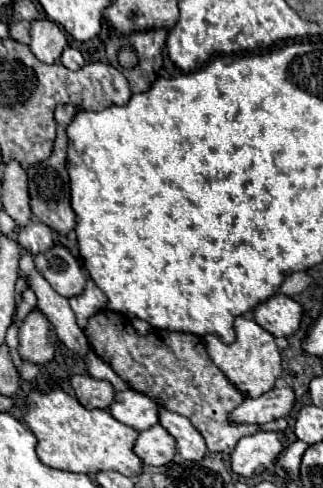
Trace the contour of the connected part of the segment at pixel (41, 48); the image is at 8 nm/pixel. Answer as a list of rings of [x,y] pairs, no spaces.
[[[37,19],[31,23],[31,51],[43,63],[59,61],[63,49],[67,47],[67,37],[61,27],[49,19]]]

